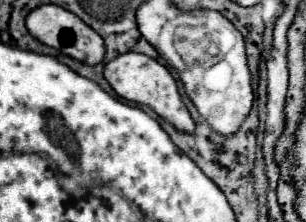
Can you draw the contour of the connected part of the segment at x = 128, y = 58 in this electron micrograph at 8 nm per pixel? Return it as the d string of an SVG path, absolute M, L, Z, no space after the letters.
M138 52L122 54L108 64L106 80L110 82L110 86L114 88L114 92L118 96L122 96L130 102L136 102L136 104L148 104L162 118L166 118L174 128L184 130L184 132L194 132L194 122L192 122L192 118L178 94L178 86L176 86L174 76L168 72L166 66L158 64L154 58L150 58L146 54L138 54Z

